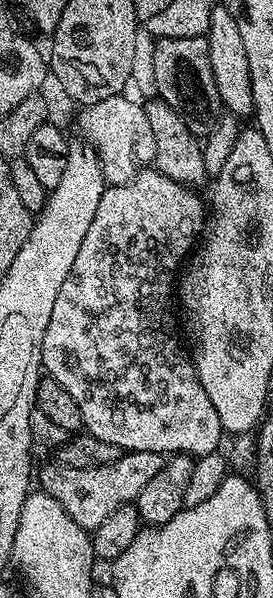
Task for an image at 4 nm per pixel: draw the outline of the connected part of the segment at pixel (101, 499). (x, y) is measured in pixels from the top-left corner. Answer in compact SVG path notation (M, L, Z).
M127 452L120 455L117 462L109 462L109 466L96 468L70 468L58 462L47 464L38 469L37 484L42 491L47 492L61 506L65 506L65 514L73 518L79 526L94 530L117 510L126 504L134 504L135 500L145 490L145 486L163 469L164 453L161 452Z

